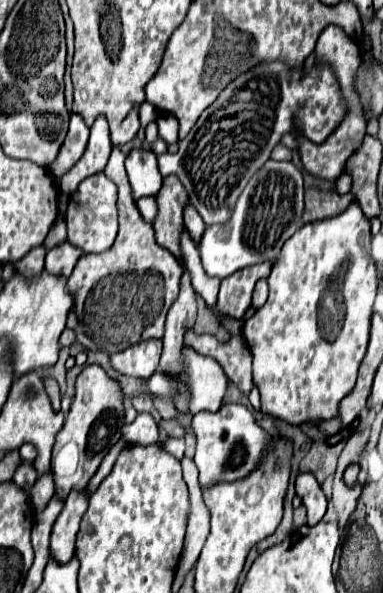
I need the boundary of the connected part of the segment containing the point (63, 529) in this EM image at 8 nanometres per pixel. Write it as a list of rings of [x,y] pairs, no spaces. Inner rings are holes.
[[[69,496],[61,514],[57,516],[51,532],[51,558],[57,564],[67,564],[75,556],[75,536],[79,532],[79,522],[87,510],[87,496]]]

